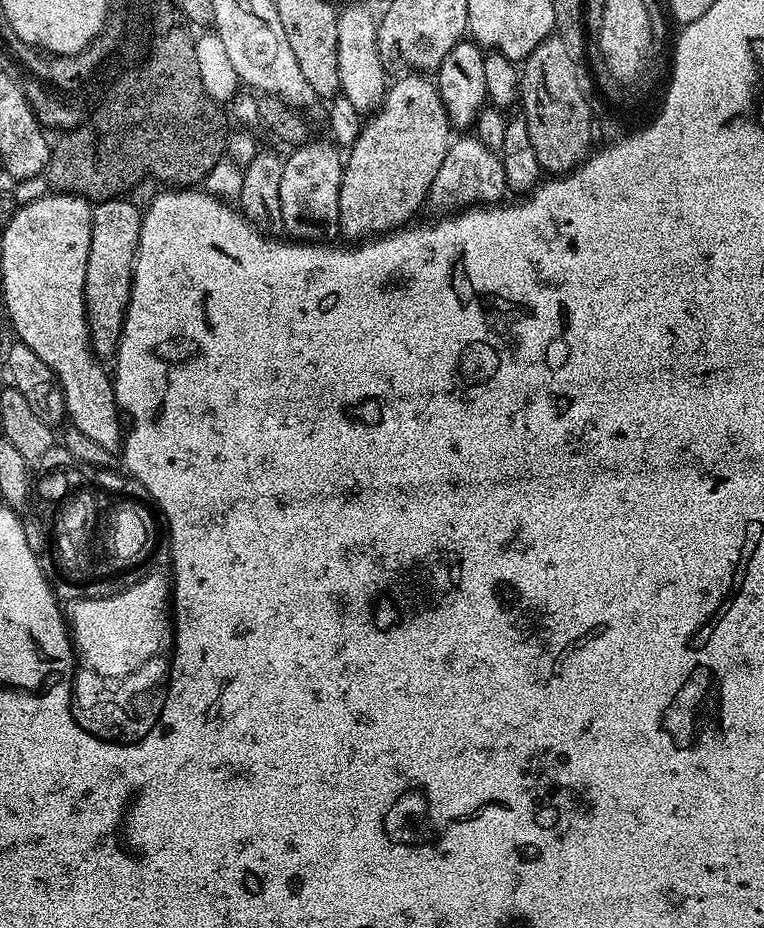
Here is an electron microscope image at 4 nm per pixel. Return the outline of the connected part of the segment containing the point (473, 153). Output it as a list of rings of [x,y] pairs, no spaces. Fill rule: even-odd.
[[[464,134],[461,138],[453,139],[449,144],[446,159],[438,168],[437,177],[431,183],[428,191],[427,205],[440,210],[454,210],[479,204],[493,204],[501,201],[507,193],[505,171],[502,170],[499,155],[482,146],[475,135]]]

